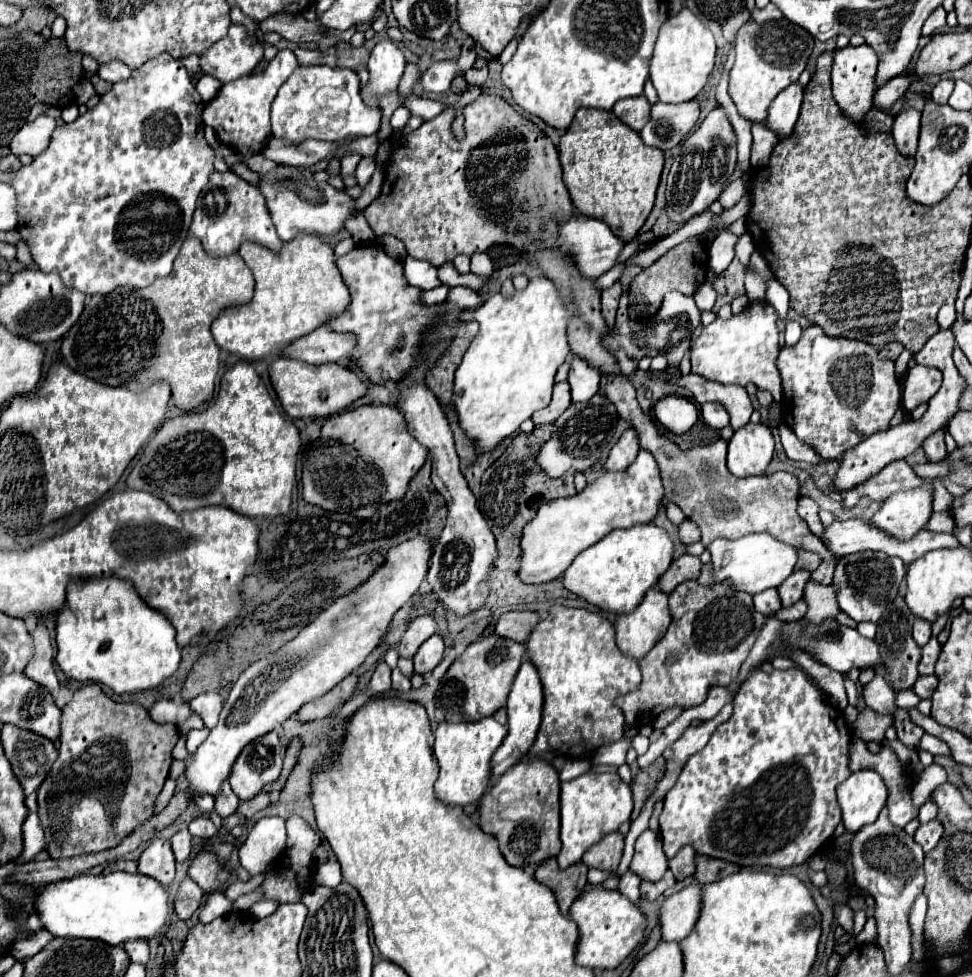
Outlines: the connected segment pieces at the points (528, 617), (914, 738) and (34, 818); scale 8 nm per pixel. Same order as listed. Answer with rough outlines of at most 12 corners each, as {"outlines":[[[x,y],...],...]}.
{"outlines":[[[512,611],[498,617],[496,635],[524,643],[540,615]],[[906,709],[894,713],[898,739],[910,747],[918,747],[922,727],[910,721]],[[30,813],[22,826],[23,850],[16,861],[24,863],[44,849],[38,815]]]}

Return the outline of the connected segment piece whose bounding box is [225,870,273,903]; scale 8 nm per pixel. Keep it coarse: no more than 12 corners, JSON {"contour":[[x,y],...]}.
{"contour":[[267,873],[253,876],[248,882],[235,880],[225,890],[233,903],[263,882]]}

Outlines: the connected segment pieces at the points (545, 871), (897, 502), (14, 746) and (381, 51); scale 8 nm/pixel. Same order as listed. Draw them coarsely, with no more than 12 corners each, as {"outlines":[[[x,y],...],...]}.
{"outlines":[[[552,857],[534,877],[554,891],[562,915],[586,887],[582,861],[558,869]],[[932,487],[888,497],[870,523],[908,541],[928,523]],[[2,725],[2,747],[24,795],[58,755],[50,739]],[[378,41],[370,53],[364,103],[398,87],[406,59],[398,43]]]}

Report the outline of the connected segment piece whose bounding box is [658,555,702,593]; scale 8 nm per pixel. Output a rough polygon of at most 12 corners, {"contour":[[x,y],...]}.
{"contour":[[682,555],[658,579],[664,593],[682,581],[698,579],[700,559]]}

